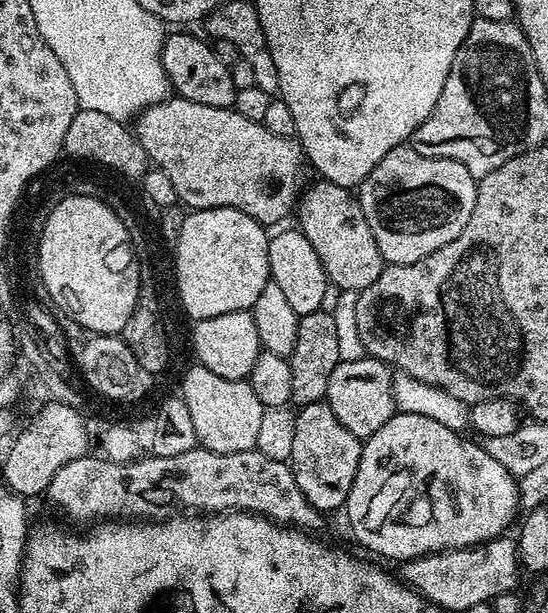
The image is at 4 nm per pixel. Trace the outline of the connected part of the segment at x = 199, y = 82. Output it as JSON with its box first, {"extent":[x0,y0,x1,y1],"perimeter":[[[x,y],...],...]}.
{"extent":[162,33,239,110],"perimeter":[[[167,33],[162,44],[162,63],[177,97],[187,98],[196,104],[208,104],[208,108],[229,110],[233,107],[239,83],[234,83],[234,74],[226,67],[225,60],[204,39],[194,34]]]}

